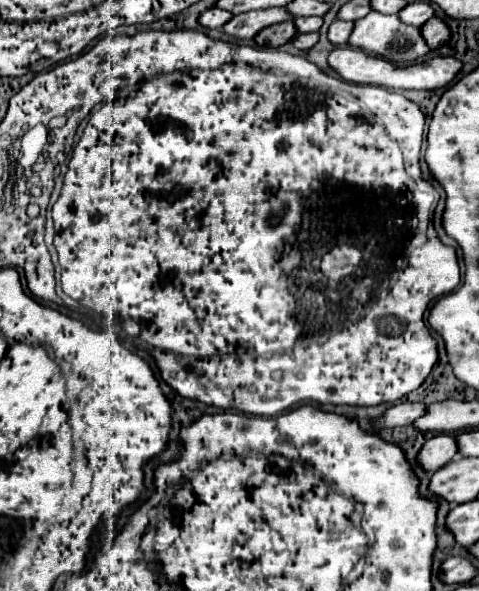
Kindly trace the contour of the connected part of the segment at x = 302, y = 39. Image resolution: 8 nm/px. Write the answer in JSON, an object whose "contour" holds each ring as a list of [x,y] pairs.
{"contour":[[[296,33],[296,37],[294,37],[290,43],[292,43],[296,49],[306,51],[306,49],[314,47],[316,41],[318,41],[318,33]]]}

